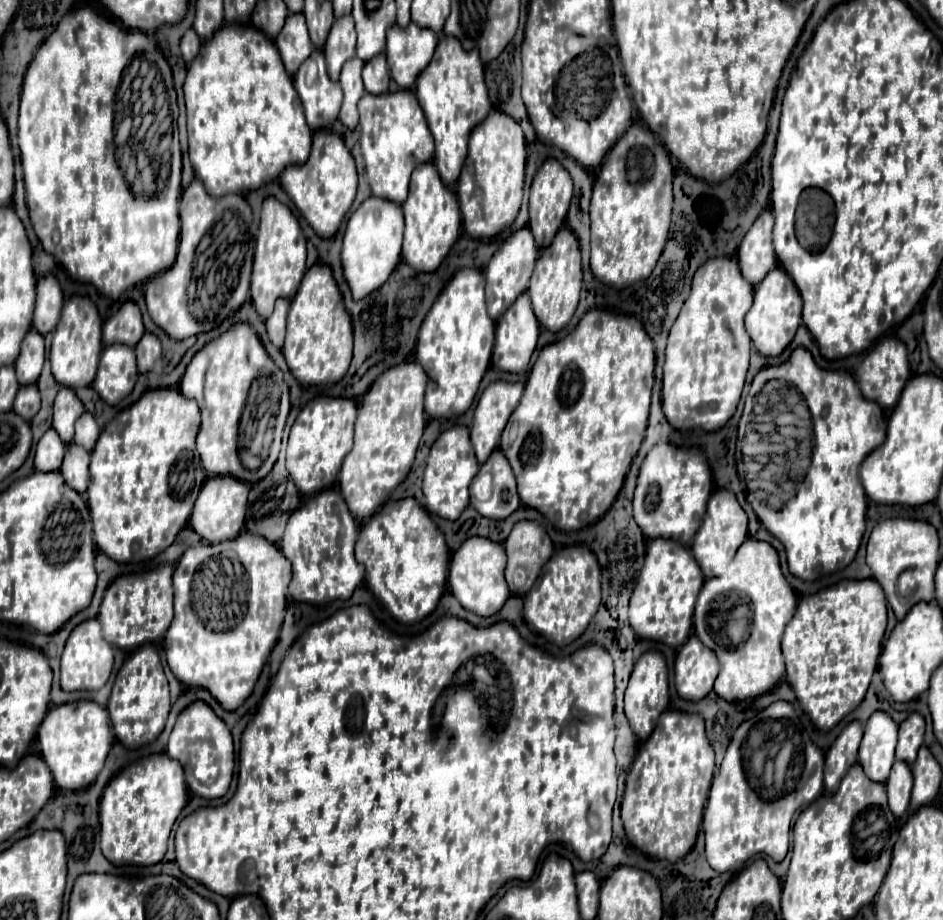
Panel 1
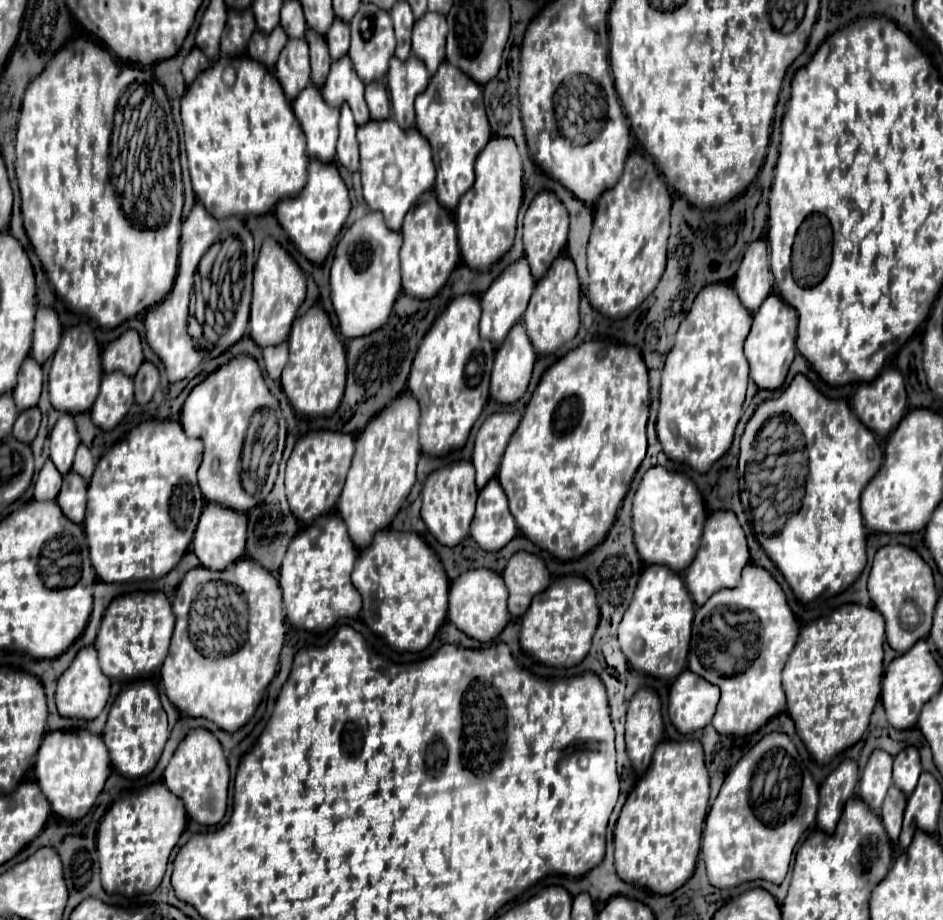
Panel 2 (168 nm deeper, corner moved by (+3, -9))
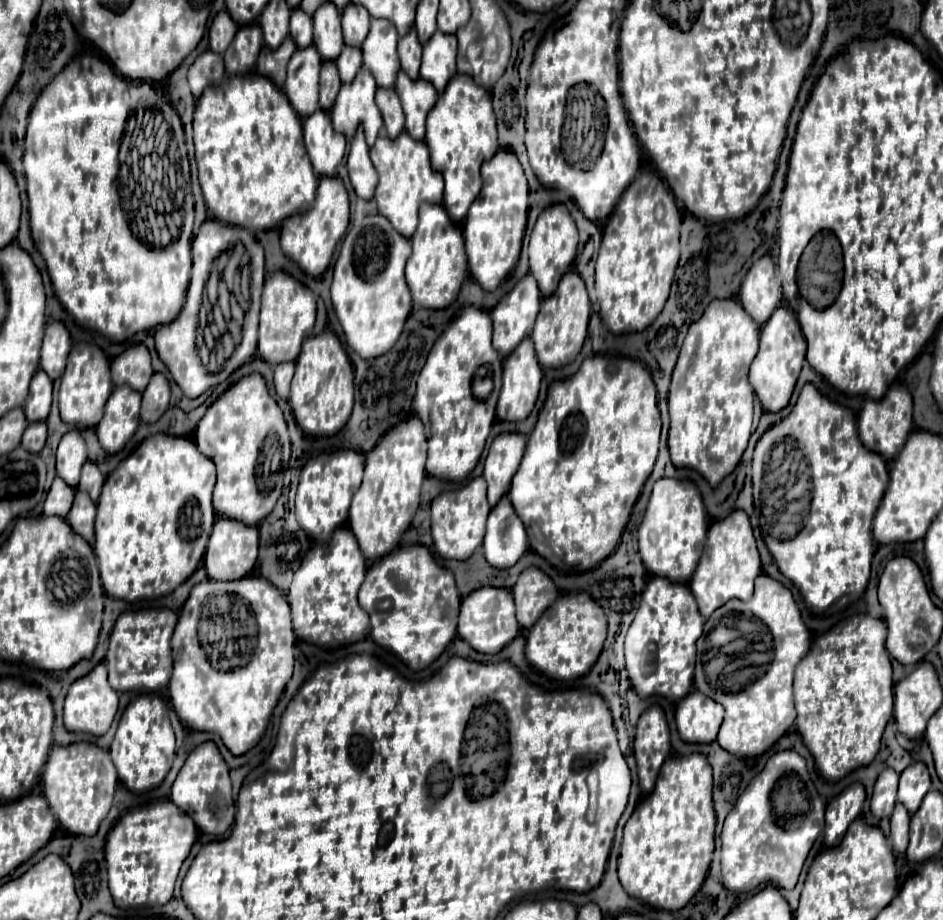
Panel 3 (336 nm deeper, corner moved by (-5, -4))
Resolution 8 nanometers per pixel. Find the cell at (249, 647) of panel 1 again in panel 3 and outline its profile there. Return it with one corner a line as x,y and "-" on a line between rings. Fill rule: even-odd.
258,575
244,577
242,581
202,581
196,585
182,607
174,637
172,637
172,677
170,677
170,701
180,717
182,725
194,731
218,733
222,743
232,755
244,755
262,739
268,719
292,677
294,665
294,645
296,635
292,629
290,607
282,591
-
234,593
242,597
254,611
258,623
258,645
248,663
248,667
238,667
234,671
222,673
210,667
204,651
198,643
198,621
200,607
208,595

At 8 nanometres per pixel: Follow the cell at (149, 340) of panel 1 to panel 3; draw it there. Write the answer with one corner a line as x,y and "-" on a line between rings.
154,373
150,385
146,387
146,393
142,393
140,419
144,423
156,423
168,409
168,401
170,401
168,381
162,373

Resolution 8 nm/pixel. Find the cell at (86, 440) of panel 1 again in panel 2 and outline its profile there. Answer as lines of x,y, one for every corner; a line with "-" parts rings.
80,444
78,450
76,450
76,456
74,456
74,464
72,464
72,470
78,472
86,482
90,480
92,472
94,472
94,458
92,458
92,452
86,444

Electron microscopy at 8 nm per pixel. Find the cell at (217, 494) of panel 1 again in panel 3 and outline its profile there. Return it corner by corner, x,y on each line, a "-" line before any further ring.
220,517
214,523
214,533
210,535
206,557
204,557
204,569
210,579
238,581
252,573
256,557
258,557
258,529
256,527
248,527
240,521
232,521
224,517

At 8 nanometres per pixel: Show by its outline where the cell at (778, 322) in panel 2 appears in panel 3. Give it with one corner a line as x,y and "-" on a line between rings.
782,305
774,311
768,323
762,325
758,355
752,361
750,375
748,375
748,381
766,413
778,413
790,403
804,359
806,359
806,339
802,337
802,331
798,329
798,321
794,313
790,313
790,309

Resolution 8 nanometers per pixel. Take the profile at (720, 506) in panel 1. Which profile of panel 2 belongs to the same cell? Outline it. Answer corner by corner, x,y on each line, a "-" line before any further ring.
732,510
712,512
706,520
698,554
694,556
694,562
684,572
686,588
690,590
690,596
694,598
694,602
700,606
714,592
718,592
722,588
734,588
738,584
742,566
746,566
748,562
750,562
750,554
748,554
748,546
746,546
746,536
744,536
744,530
742,530
736,514

